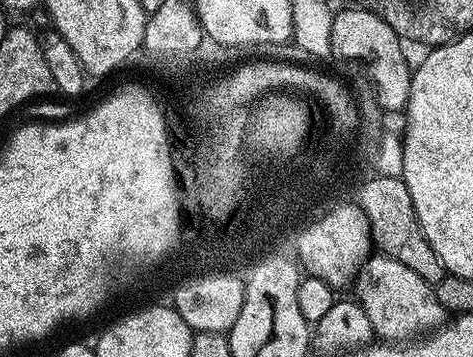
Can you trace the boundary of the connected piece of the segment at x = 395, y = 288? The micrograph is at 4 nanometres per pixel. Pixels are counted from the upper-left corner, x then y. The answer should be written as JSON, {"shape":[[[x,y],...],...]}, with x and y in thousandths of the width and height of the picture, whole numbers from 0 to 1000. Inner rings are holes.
{"shape":[[[805,706],[784,709],[765,734],[746,801],[746,832],[770,863],[778,896],[786,896],[786,919],[801,950],[863,952],[928,916],[945,894],[943,868],[918,826],[918,801],[888,784],[888,773],[879,773],[871,751],[846,739],[846,728],[829,728]]]}

